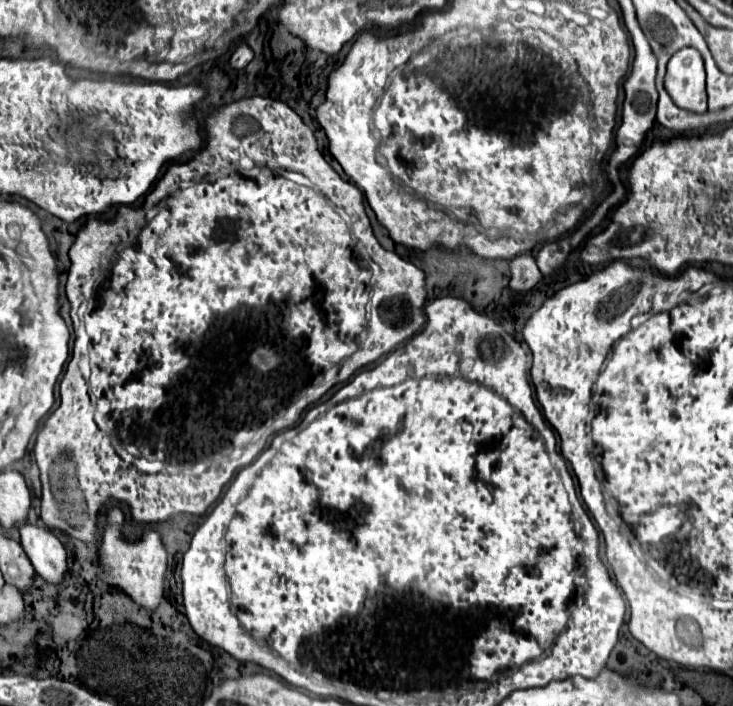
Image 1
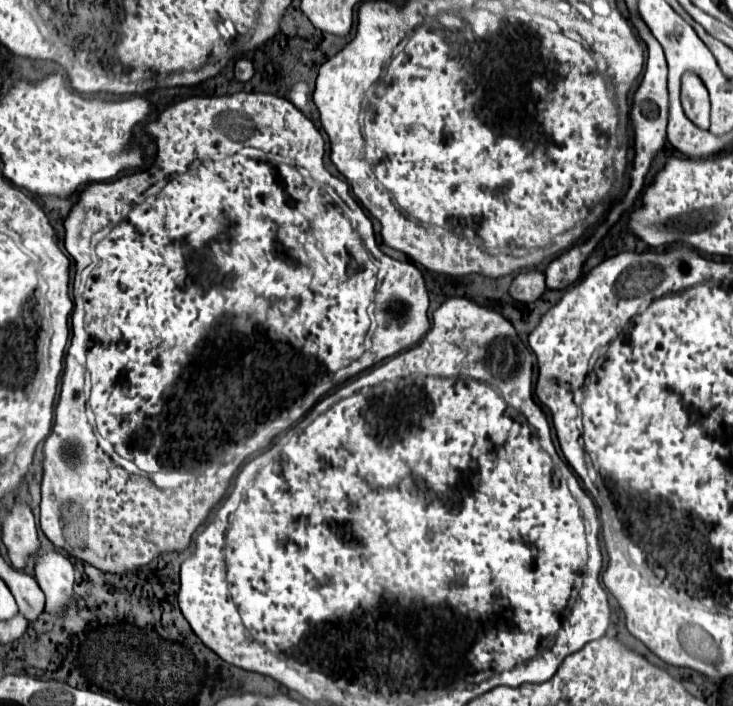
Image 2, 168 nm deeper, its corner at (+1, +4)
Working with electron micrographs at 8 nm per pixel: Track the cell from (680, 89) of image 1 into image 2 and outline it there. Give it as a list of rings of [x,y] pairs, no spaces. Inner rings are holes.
[[[692,70],[682,74],[682,92],[680,92],[684,114],[700,128],[710,126],[710,100],[708,90],[700,76],[696,76]]]

